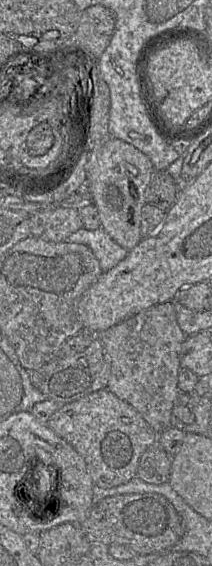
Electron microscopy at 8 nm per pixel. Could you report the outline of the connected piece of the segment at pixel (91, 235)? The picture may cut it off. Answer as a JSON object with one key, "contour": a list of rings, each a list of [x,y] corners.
{"contour":[[[82,227],[71,234],[66,241],[88,246],[99,261],[102,272],[107,272],[115,267],[129,252],[115,242],[102,227],[97,230]]]}

